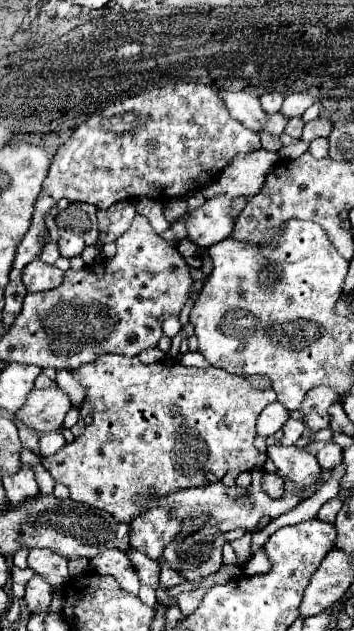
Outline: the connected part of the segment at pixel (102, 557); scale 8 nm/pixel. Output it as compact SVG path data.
M107 548L97 558L89 560L89 570L95 574L109 574L113 576L121 588L131 594L139 592L139 576L131 564L131 560L117 548Z

